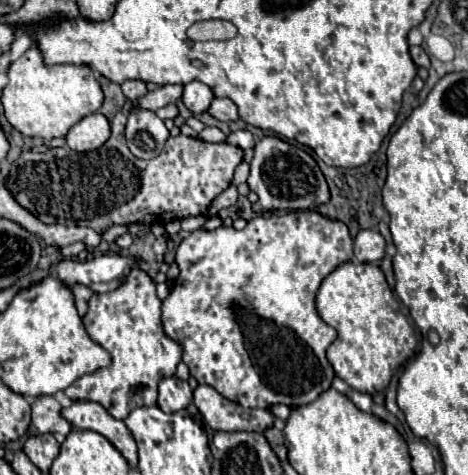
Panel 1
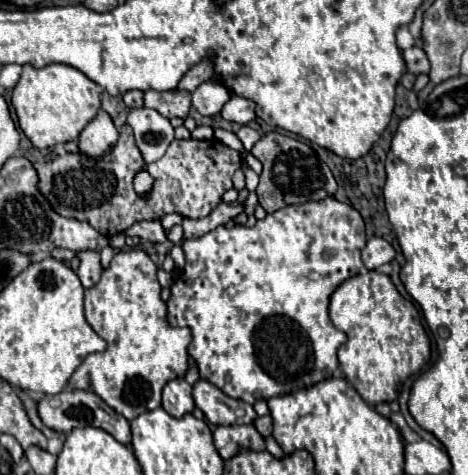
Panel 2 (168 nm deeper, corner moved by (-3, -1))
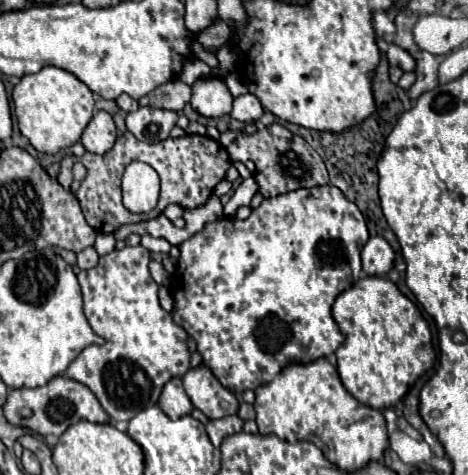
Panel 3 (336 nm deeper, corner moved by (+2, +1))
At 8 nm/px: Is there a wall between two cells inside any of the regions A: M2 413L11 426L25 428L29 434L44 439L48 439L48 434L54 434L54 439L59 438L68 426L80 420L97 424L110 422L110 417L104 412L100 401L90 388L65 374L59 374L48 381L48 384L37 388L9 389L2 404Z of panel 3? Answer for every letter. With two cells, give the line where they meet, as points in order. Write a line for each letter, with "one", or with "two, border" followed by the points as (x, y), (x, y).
A: one

